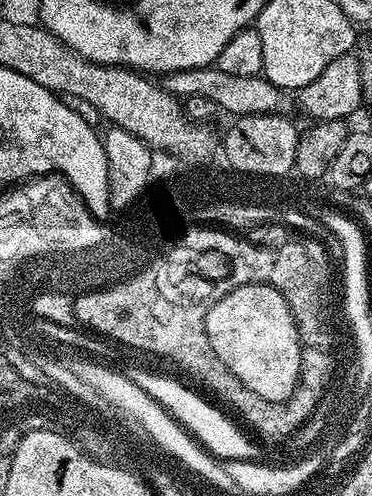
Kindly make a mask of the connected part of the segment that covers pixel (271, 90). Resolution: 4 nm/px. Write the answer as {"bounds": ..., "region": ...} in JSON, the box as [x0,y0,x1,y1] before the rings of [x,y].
{"bounds":[159,67,295,118],"region":[[[216,67],[204,69],[184,69],[174,73],[164,74],[159,84],[162,89],[178,99],[188,99],[193,96],[203,96],[216,103],[218,110],[233,113],[234,118],[247,115],[263,115],[264,113],[292,114],[295,101],[286,90],[280,89],[271,83],[264,75],[252,77],[251,75],[227,75],[227,71],[219,71]]]}

